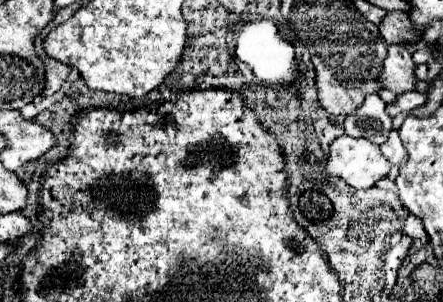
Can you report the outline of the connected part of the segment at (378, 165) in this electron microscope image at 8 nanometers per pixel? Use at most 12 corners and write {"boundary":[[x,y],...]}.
{"boundary":[[366,138],[332,142],[326,174],[372,188],[390,162]]}

